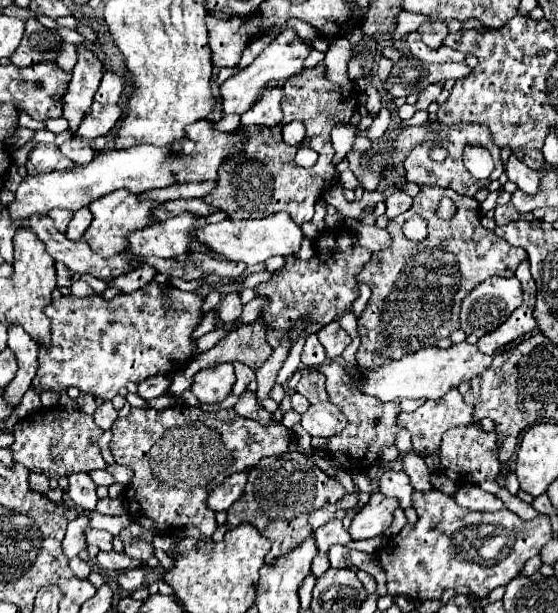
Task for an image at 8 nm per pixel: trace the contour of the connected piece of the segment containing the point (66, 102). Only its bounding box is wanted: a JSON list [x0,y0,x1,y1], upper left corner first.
[63,46,103,134]

